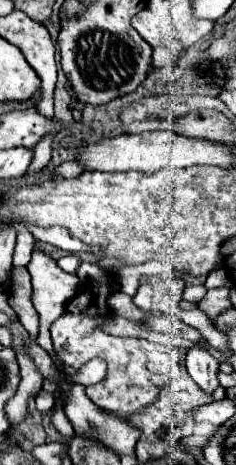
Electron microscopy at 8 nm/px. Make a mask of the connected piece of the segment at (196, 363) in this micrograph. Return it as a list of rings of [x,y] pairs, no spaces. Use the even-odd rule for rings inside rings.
[[[195,345],[185,359],[187,371],[191,375],[191,379],[205,391],[205,393],[213,393],[219,387],[219,379],[217,379],[217,371],[219,371],[219,363],[205,351],[203,345]]]

